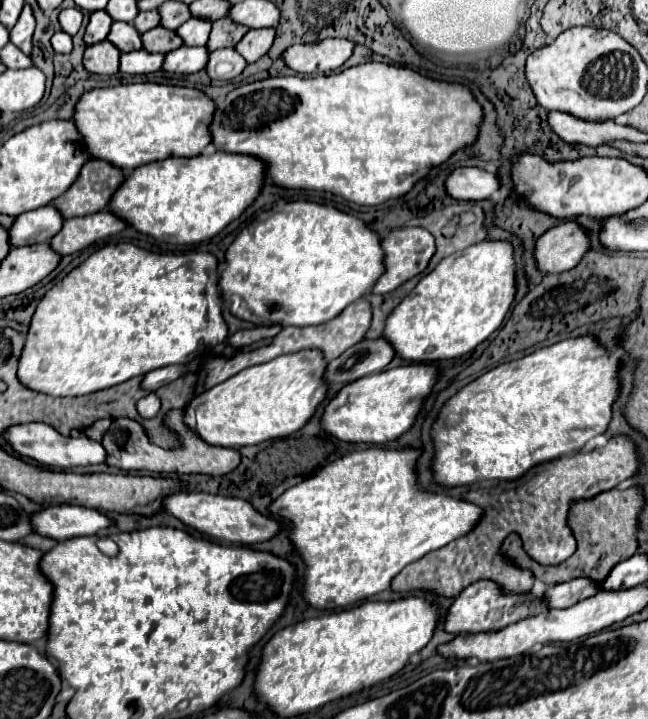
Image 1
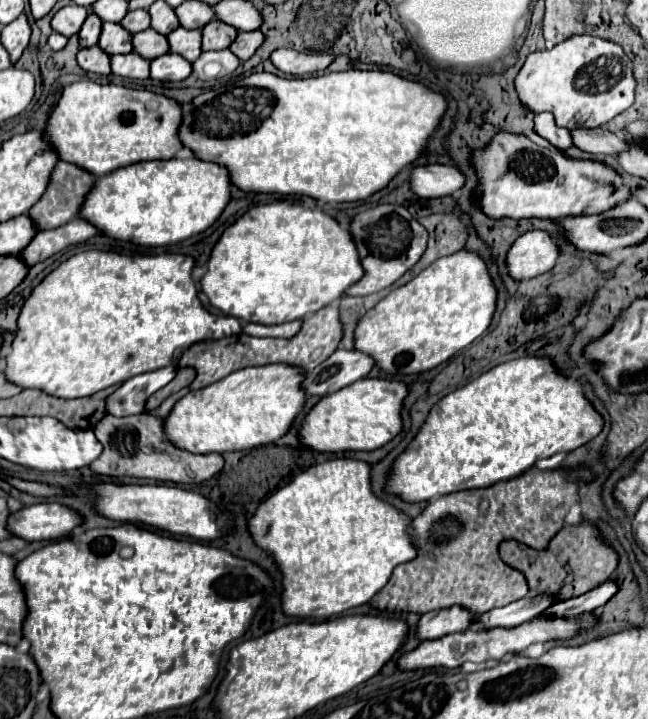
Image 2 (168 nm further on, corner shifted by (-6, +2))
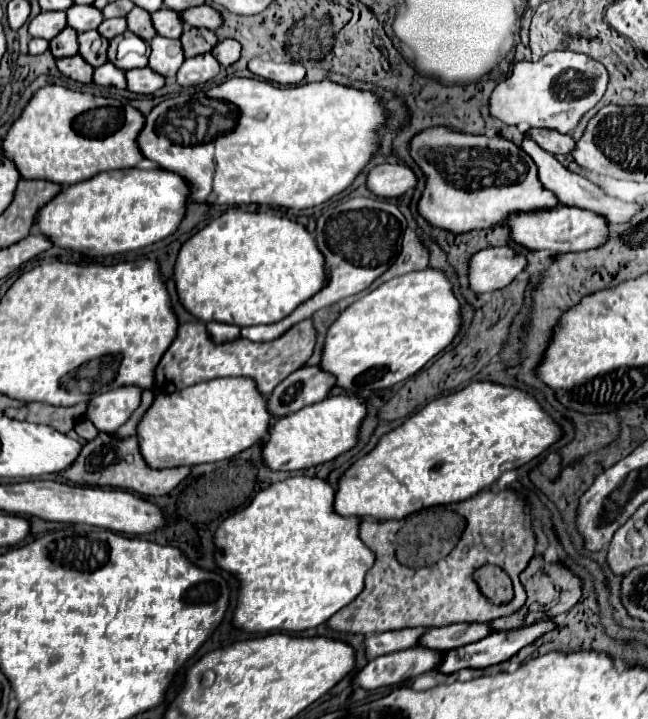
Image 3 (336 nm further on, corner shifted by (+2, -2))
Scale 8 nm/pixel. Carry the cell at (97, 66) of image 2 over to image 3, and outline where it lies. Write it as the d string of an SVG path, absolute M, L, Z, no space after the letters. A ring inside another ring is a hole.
M72 55L72 57L62 57L56 61L58 69L70 77L70 79L76 79L80 83L92 83L92 73L94 73L94 67L84 61L80 55Z

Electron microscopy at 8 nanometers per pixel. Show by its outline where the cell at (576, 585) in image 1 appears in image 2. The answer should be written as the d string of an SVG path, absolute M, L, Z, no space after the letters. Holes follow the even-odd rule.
M528 595L524 599L518 599L510 605L506 605L506 607L490 609L490 611L478 615L478 619L474 619L474 625L482 627L482 629L496 629L496 627L512 629L516 625L522 625L522 623L534 619L536 615L542 613L542 609L550 607L552 603L554 603L554 597Z

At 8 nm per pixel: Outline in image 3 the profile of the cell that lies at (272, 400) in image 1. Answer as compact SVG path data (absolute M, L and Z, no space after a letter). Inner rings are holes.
M222 377L206 383L198 383L194 387L176 391L176 393L156 393L152 407L146 411L142 421L138 423L138 439L142 455L146 463L156 469L162 467L180 467L180 465L198 465L184 461L222 461L242 453L262 441L268 435L272 423L272 413L268 411L268 395L262 395L256 383L250 377Z

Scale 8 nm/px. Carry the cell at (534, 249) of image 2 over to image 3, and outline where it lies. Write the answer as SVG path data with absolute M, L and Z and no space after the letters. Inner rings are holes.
M508 245L482 249L470 259L472 291L482 295L504 289L518 277L518 273L526 269L526 265L526 257Z

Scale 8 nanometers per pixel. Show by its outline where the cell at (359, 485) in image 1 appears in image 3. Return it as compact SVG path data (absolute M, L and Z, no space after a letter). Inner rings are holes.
M290 477L286 481L280 481L280 483L274 483L270 485L268 489L260 491L254 501L230 515L228 519L222 521L222 525L218 527L216 531L216 547L222 551L222 557L218 557L216 553L216 563L218 567L234 573L240 583L242 583L242 591L240 591L240 599L238 599L238 607L234 611L234 619L232 623L238 627L238 629L244 629L244 631L250 631L250 633L278 633L278 631L286 631L286 633L298 633L298 631L304 631L304 629L310 629L310 627L316 627L324 621L328 621L336 611L340 611L342 607L346 607L348 603L354 601L354 597L358 597L364 589L364 579L366 579L366 573L374 567L376 563L376 555L370 547L366 547L366 543L360 539L360 523L364 521L362 517L344 517L344 515L338 515L334 511L334 499L336 499L336 489L326 481L326 479L318 479L318 477Z

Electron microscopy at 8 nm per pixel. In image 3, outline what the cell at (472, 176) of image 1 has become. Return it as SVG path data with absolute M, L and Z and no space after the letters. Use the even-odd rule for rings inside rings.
M378 165L368 175L368 189L380 197L402 197L416 185L418 177L408 165Z

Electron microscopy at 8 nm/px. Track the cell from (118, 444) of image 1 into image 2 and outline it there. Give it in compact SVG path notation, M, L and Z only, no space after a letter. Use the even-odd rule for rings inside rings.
M146 413L132 415L132 417L112 417L104 415L102 421L94 427L98 441L104 447L104 453L98 461L90 463L90 469L98 475L108 477L136 477L136 479L158 479L158 481L172 481L172 483L198 483L210 479L222 469L222 455L192 455L188 451L176 449L168 443L164 435L164 419L152 417Z

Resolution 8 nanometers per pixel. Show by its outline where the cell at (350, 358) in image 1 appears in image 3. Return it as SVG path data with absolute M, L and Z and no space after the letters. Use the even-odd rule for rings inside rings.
M304 365L286 377L268 397L268 409L274 417L284 417L300 411L306 405L314 405L328 397L336 385L336 377L318 365Z

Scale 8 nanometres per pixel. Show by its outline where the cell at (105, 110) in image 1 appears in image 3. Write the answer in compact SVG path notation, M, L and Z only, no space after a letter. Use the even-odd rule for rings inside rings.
M50 85L42 87L32 97L22 117L16 119L16 123L10 127L2 149L18 165L18 171L24 179L48 179L60 185L72 185L86 181L102 171L128 169L144 161L144 155L138 147L138 133L144 129L144 121L146 117L138 109L134 109L132 105L124 105L118 99L70 91L60 85Z

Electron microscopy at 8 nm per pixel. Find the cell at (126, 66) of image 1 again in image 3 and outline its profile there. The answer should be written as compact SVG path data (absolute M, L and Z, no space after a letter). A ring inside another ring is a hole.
M104 63L100 67L94 69L94 83L98 85L114 85L118 89L126 89L126 73L118 67L114 67L114 63Z

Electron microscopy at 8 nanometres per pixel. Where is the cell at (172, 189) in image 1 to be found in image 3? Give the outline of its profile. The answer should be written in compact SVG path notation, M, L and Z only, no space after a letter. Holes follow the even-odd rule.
M145 159L136 167L118 169L98 173L96 177L68 185L62 189L60 197L54 197L50 205L42 207L42 213L38 213L38 229L52 239L54 245L74 249L86 255L116 255L126 253L134 249L148 247L152 243L158 243L166 239L168 235L176 233L182 219L186 217L188 199L192 193L192 185L182 179L178 173L170 173L153 161Z

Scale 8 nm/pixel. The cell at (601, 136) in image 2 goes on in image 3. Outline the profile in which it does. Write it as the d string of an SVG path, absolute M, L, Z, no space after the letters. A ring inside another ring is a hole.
M528 129L528 133L534 137L534 141L538 141L538 145L542 145L542 149L554 155L570 155L576 147L572 135L562 135L550 129Z

